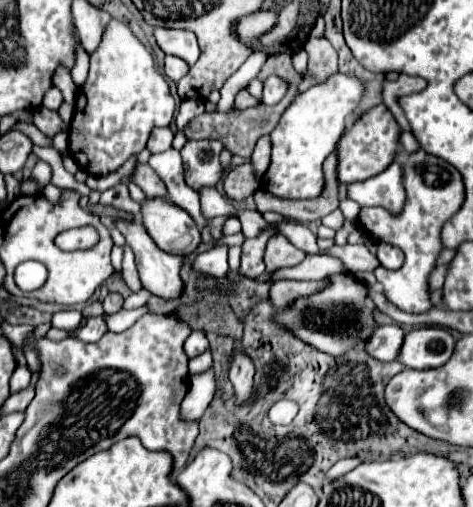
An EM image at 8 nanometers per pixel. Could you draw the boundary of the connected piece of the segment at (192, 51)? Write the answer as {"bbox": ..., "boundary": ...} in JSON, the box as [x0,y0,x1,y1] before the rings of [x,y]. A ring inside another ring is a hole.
{"bbox":[155,27,199,65],"boundary":[[[159,27],[155,29],[155,39],[157,45],[167,53],[167,55],[177,55],[189,65],[193,65],[199,57],[199,45],[195,33],[189,33],[185,29],[169,29],[169,27]]]}

